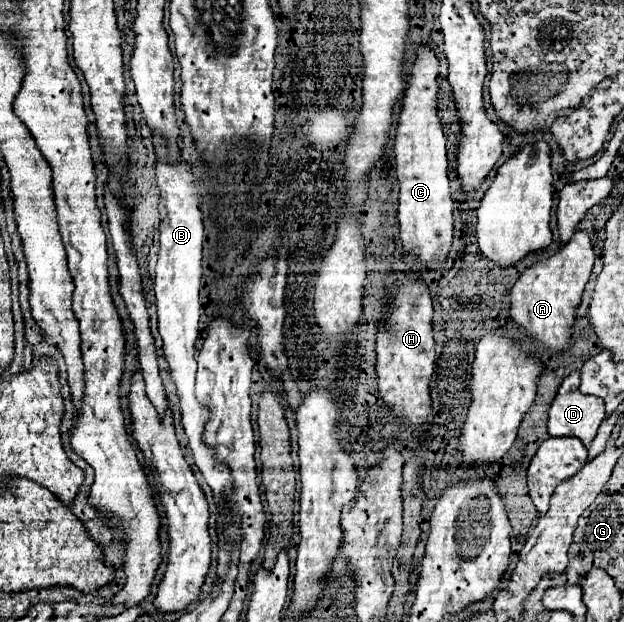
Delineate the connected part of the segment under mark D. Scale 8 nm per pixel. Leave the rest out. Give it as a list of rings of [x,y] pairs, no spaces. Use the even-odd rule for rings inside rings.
[[[580,372],[564,378],[558,394],[550,406],[548,434],[550,436],[576,436],[588,446],[596,436],[600,422],[606,418],[604,400],[580,394]]]

